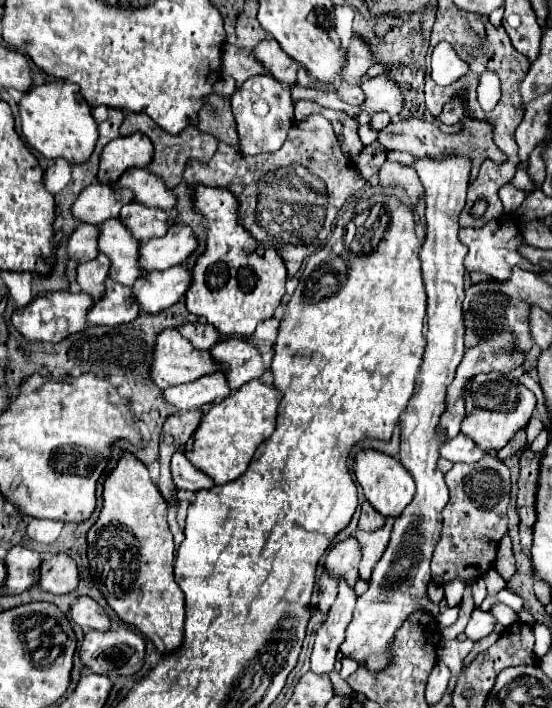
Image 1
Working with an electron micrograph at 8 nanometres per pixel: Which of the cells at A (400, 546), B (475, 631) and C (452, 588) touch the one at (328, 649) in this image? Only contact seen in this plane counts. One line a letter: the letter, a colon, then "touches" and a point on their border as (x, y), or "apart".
A: touches (345, 630)
B: apart
C: apart

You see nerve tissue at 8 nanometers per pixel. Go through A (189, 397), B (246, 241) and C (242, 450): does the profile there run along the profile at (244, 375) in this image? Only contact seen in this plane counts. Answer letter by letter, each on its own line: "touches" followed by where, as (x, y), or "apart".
A: touches (226, 381)
B: touches (230, 336)
C: touches (244, 384)

